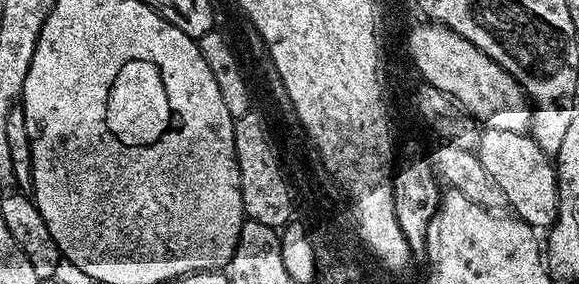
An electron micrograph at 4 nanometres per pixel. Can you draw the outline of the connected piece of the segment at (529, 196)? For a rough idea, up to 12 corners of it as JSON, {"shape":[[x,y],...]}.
{"shape":[[482,129],[475,151],[512,213],[557,218],[557,172],[528,133]]}

